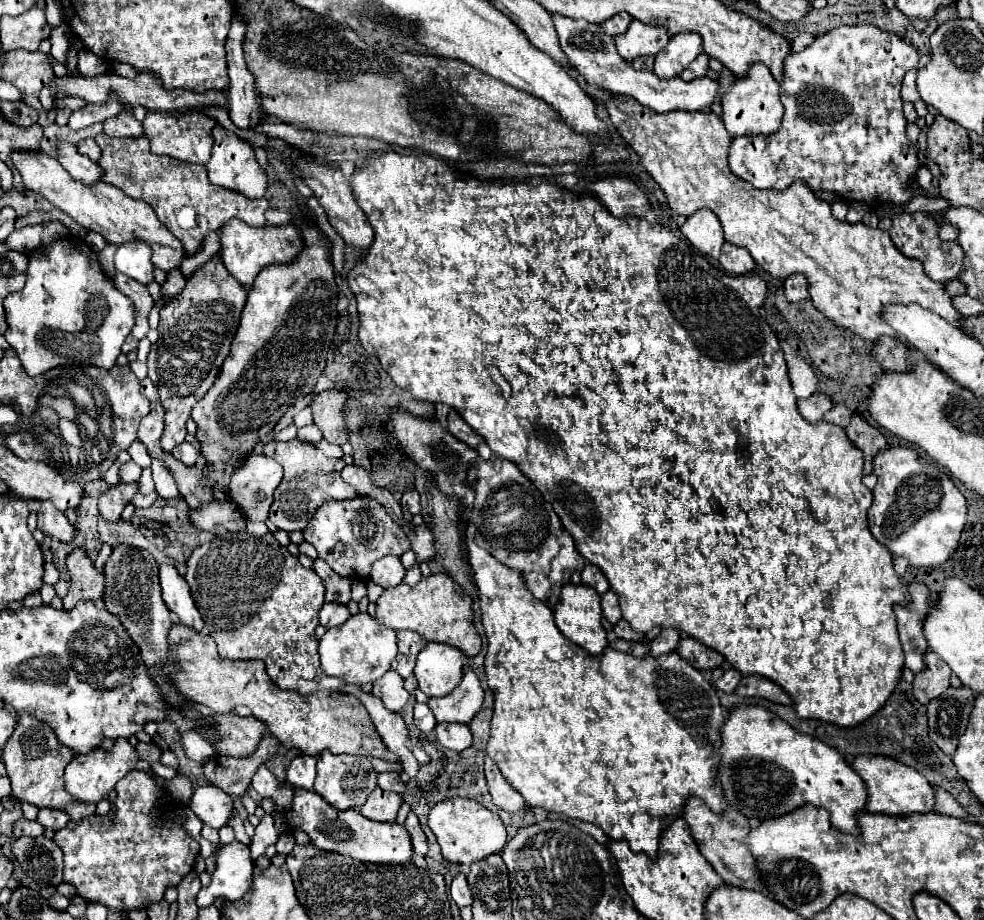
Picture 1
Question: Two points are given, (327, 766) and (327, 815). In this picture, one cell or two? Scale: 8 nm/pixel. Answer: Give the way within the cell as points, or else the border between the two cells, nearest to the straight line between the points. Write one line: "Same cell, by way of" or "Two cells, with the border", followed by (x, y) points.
Two cells, with the border (314, 790), (337, 810), (360, 809)

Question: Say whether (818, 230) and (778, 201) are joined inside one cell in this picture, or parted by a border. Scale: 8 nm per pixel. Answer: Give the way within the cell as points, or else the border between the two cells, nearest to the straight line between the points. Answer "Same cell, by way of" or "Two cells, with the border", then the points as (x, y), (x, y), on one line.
Same cell, by way of (807, 216)

